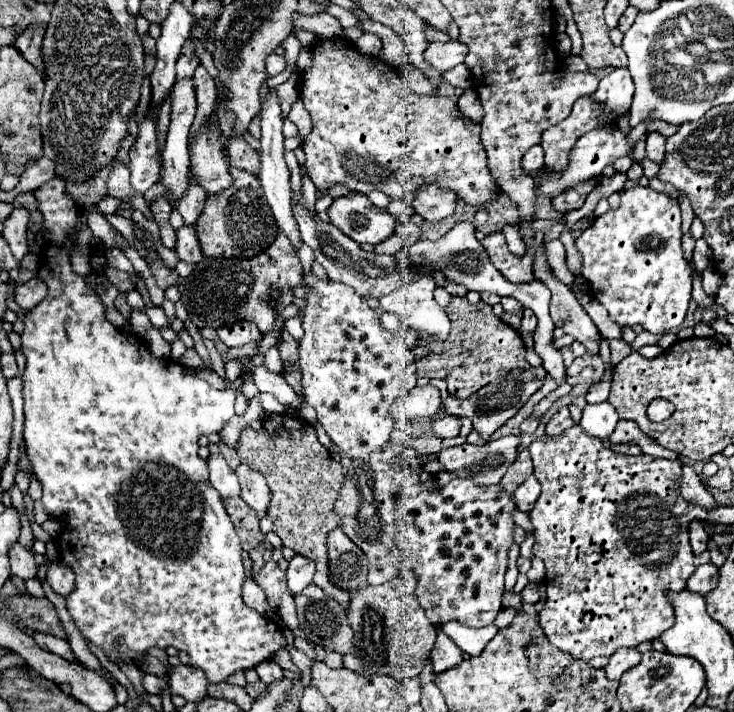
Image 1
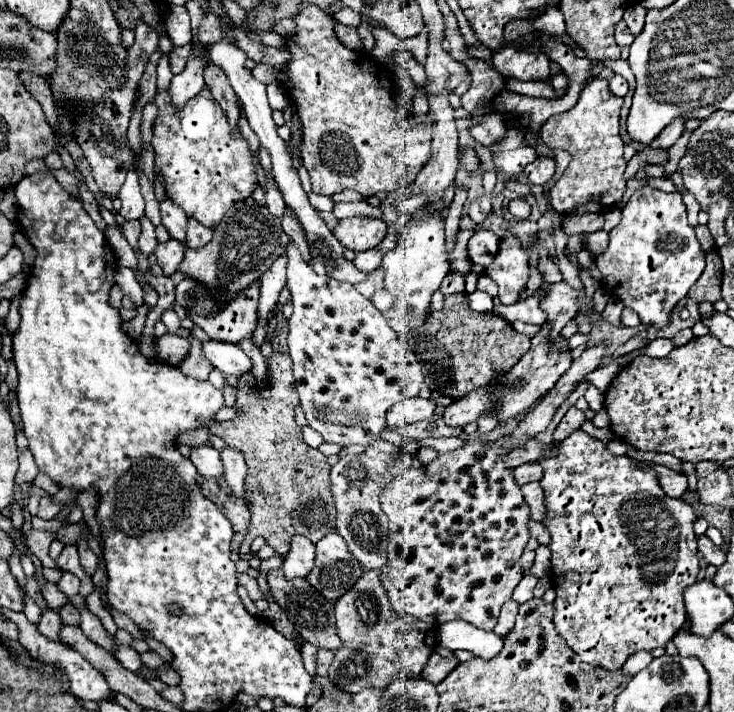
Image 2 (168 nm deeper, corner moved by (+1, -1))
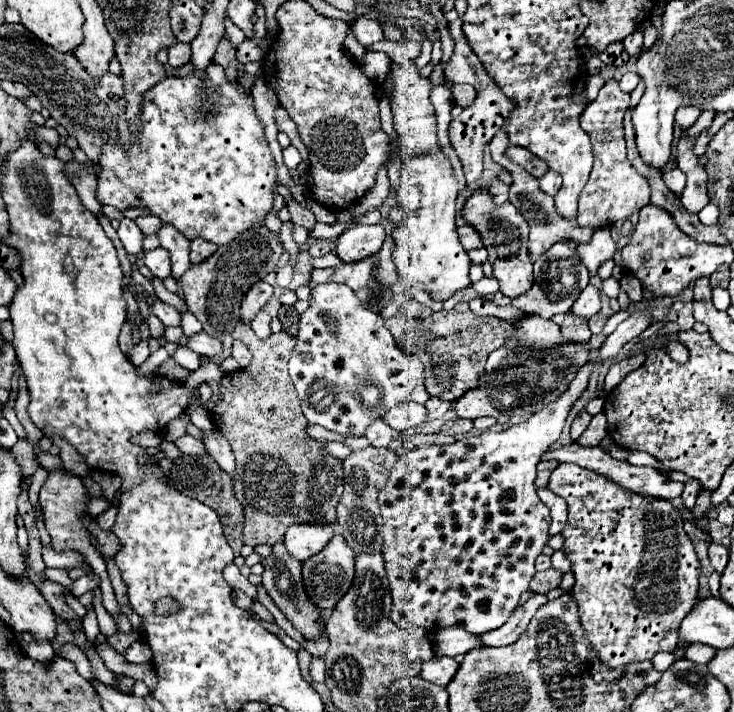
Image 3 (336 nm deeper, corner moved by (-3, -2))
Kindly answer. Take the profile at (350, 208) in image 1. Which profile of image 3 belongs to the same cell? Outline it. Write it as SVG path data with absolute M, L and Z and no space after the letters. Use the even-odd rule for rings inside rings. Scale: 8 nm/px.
M355 224L337 238L335 252L341 258L341 262L351 264L355 260L375 256L381 250L383 240L385 240L385 228L381 224L373 226Z

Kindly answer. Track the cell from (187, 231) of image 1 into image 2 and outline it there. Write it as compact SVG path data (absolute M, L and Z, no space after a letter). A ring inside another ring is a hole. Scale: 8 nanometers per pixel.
M171 239L167 243L159 243L155 249L157 263L161 265L165 275L173 275L179 269L179 263L183 261L185 255L185 245L179 243L177 239Z

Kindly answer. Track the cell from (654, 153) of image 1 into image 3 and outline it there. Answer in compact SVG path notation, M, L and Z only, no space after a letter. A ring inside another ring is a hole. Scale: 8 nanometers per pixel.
M679 106L677 108L677 114L675 114L675 122L685 130L685 128L689 128L689 126L693 126L695 124L695 120L699 118L699 108L695 108L695 106Z

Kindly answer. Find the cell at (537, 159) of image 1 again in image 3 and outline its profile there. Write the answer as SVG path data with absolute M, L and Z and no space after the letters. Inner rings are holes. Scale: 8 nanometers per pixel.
M549 170L549 172L547 172L547 176L539 178L539 186L541 186L541 190L543 190L545 194L555 196L555 192L561 188L561 176L559 176L557 172Z

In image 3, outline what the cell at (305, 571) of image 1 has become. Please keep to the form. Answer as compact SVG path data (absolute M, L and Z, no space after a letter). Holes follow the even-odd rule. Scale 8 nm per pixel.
M295 524L285 532L287 550L301 562L323 550L327 542L339 534L337 524Z

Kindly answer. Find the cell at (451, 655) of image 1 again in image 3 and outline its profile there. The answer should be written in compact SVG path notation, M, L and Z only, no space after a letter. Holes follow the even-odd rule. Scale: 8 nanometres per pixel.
M433 656L429 662L423 664L421 678L427 682L433 682L437 686L447 686L451 678L455 676L459 664L453 658L447 656Z

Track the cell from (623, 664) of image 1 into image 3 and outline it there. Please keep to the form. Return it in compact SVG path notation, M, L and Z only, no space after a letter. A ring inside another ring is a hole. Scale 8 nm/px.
M657 654L657 656L653 658L653 666L655 666L655 670L659 670L659 672L665 672L673 662L675 662L675 654Z

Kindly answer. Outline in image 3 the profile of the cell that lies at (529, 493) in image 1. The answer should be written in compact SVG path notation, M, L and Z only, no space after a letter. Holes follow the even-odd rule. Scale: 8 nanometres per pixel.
M539 488L539 498L541 502L551 510L551 518L553 518L553 524L551 524L551 530L549 534L555 536L555 534L561 534L561 530L565 528L567 524L567 504L561 496L553 494L549 488Z

